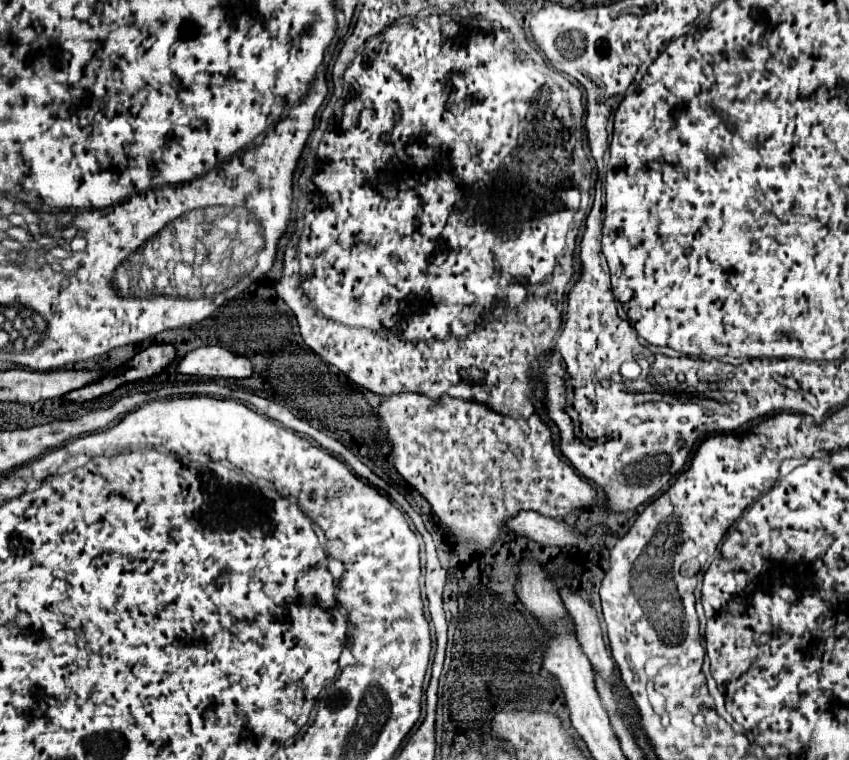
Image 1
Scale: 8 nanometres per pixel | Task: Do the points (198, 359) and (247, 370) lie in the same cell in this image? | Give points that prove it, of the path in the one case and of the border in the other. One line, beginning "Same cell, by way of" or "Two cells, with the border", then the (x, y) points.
Same cell, by way of (221, 365)

